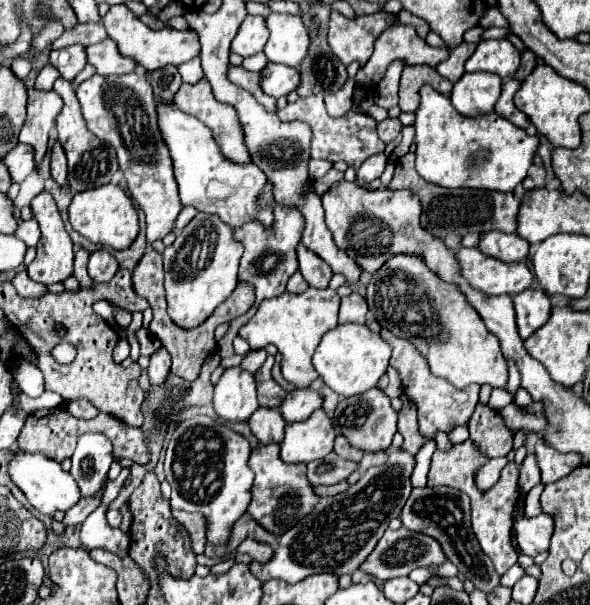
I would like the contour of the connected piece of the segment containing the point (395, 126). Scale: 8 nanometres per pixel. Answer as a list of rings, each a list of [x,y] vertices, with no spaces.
[[[386,118],[386,120],[378,122],[378,136],[380,136],[380,140],[386,142],[386,144],[388,144],[390,140],[394,140],[394,138],[400,134],[400,130],[402,130],[402,124],[400,124],[398,118]]]

